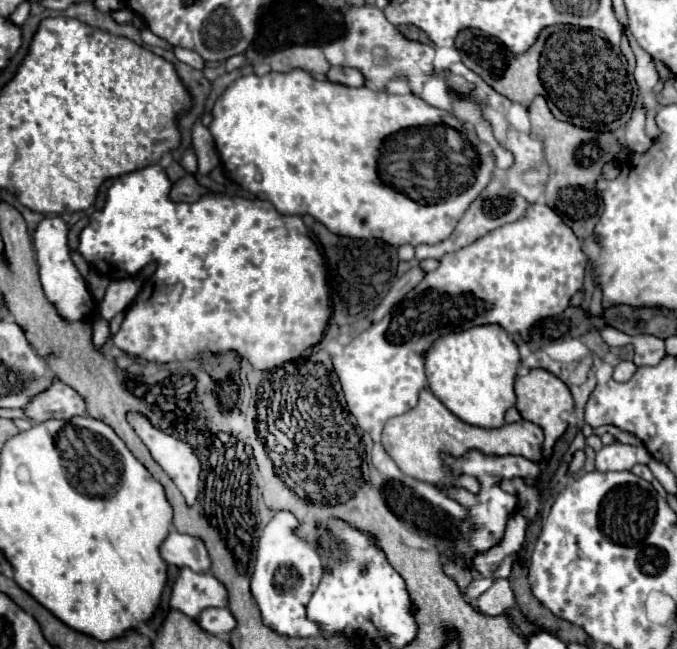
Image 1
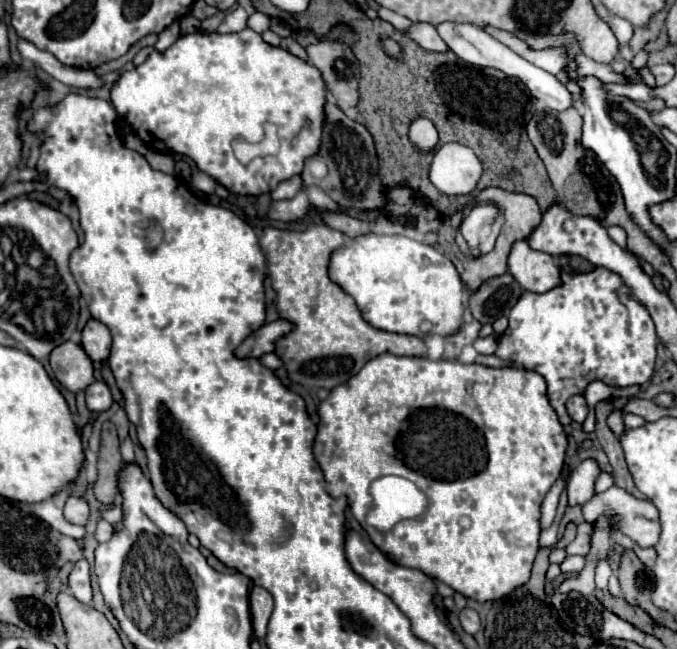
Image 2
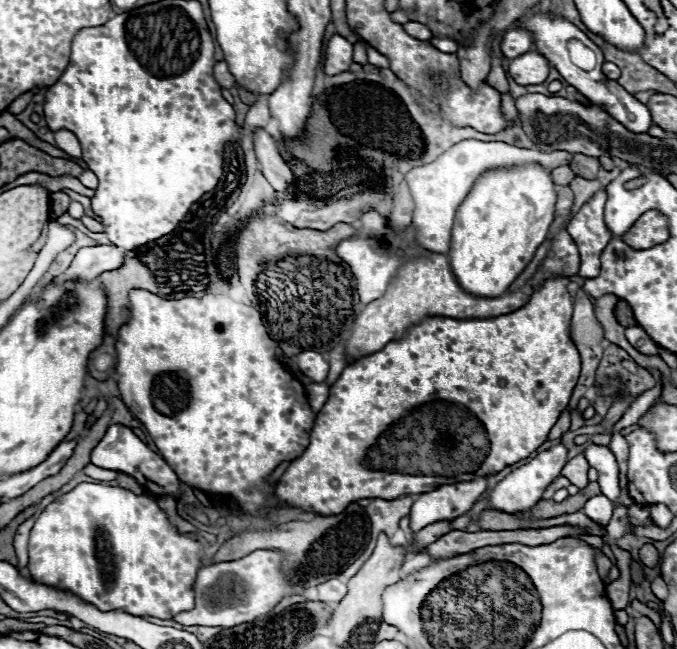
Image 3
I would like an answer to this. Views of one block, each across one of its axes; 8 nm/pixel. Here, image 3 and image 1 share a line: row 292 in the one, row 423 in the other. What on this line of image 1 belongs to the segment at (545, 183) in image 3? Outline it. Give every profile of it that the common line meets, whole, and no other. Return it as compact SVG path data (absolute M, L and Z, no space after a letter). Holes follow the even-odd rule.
M498 324L442 334L424 354L428 388L448 410L460 414L460 418L472 422L472 426L500 426L500 422L504 422L504 412L516 404L514 378L518 364L518 348Z

